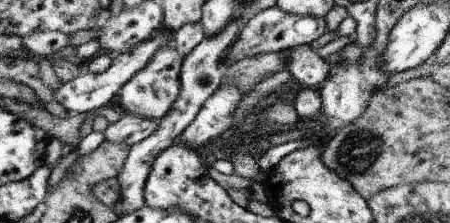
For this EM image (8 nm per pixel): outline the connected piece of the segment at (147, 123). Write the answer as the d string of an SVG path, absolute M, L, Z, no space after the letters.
M122 113L120 119L109 124L103 132L105 141L115 145L135 145L149 137L157 129L158 120L136 116L135 114Z

